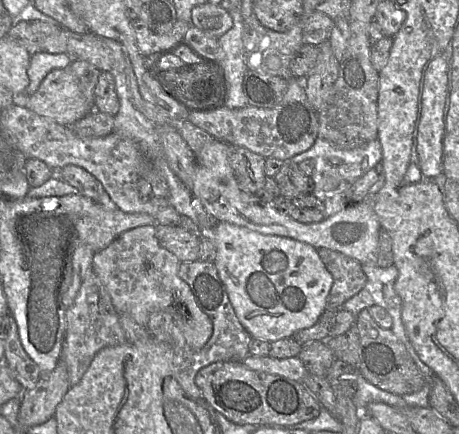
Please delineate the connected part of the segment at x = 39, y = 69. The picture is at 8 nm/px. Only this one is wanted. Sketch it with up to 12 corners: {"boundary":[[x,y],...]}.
{"boundary":[[38,52],[30,56],[29,85],[24,98],[38,90],[49,72],[67,68],[67,53]]}

